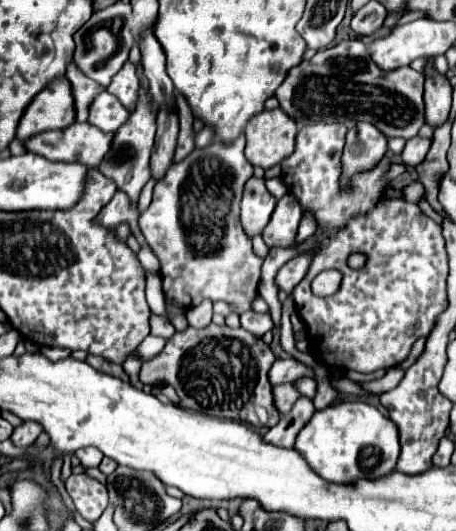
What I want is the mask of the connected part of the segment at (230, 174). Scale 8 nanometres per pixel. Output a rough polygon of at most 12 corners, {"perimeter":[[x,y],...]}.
{"perimeter":[[245,137],[171,165],[139,217],[165,303],[237,315],[263,259]]}

